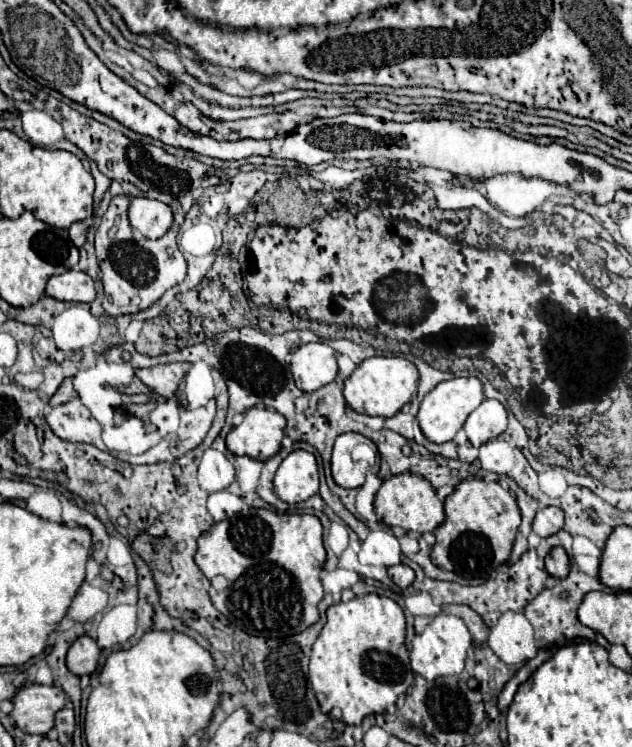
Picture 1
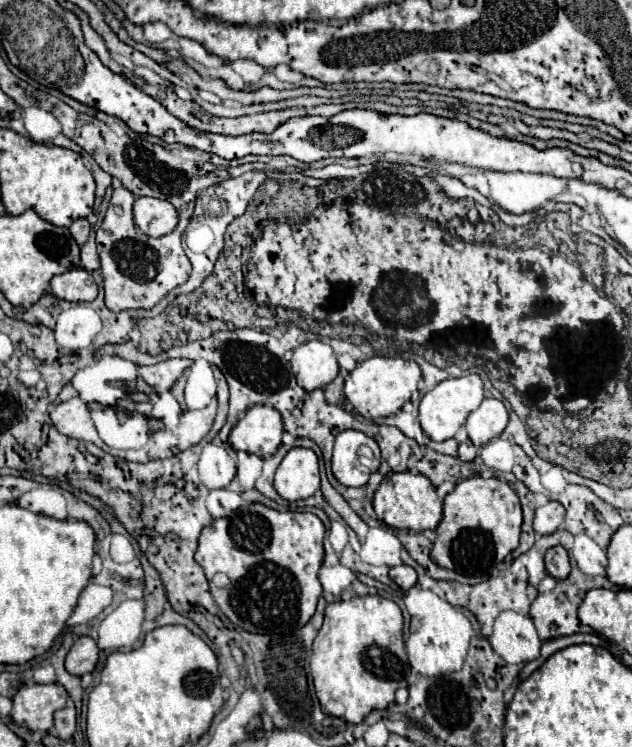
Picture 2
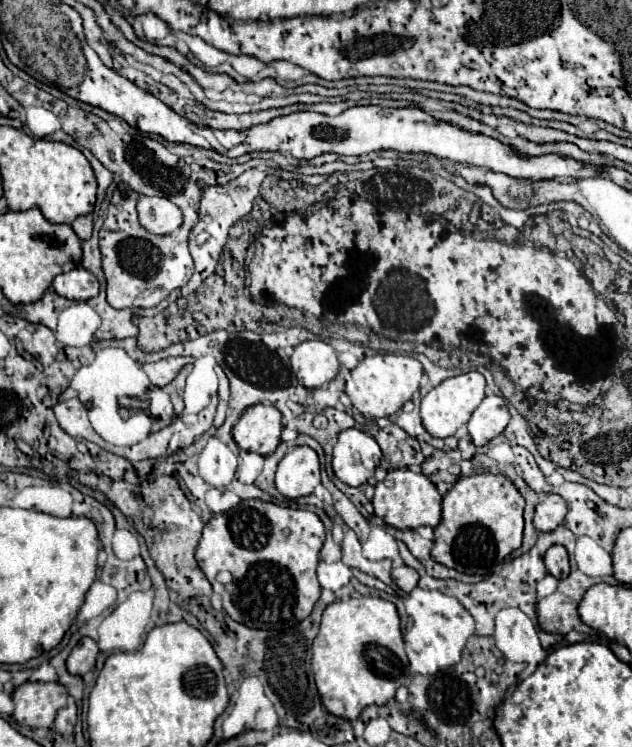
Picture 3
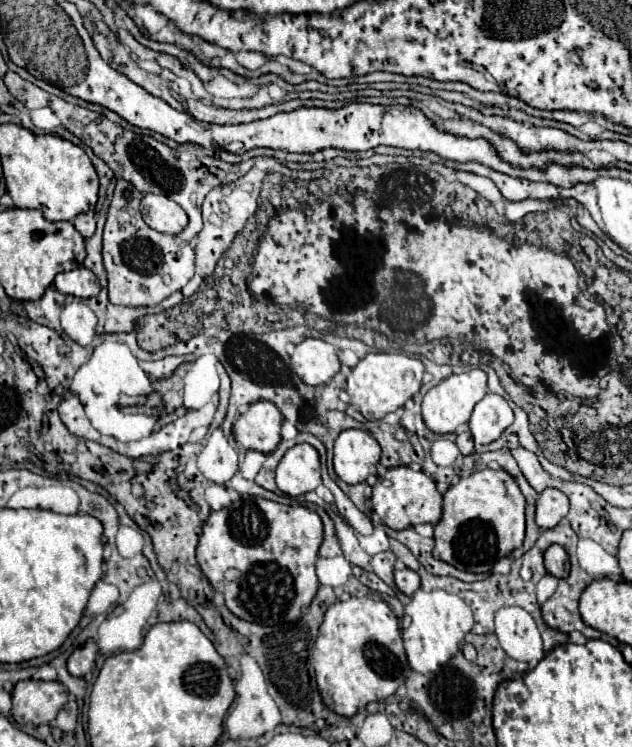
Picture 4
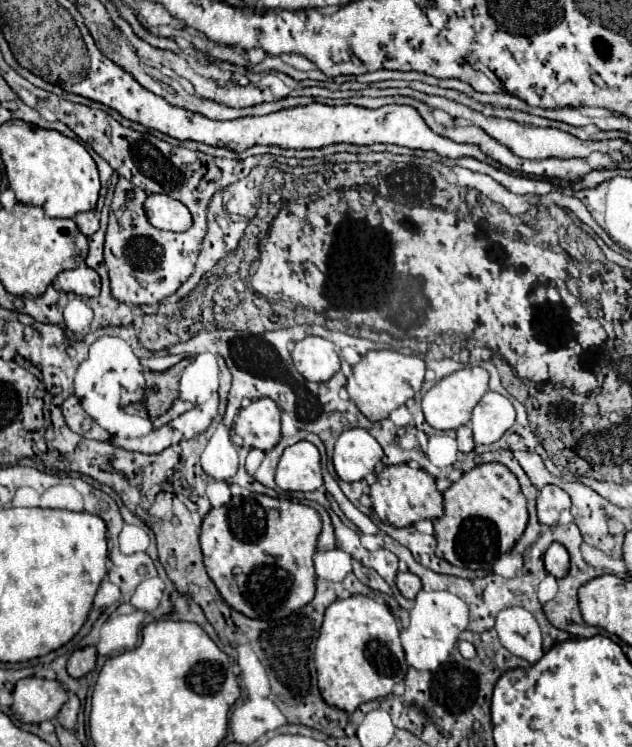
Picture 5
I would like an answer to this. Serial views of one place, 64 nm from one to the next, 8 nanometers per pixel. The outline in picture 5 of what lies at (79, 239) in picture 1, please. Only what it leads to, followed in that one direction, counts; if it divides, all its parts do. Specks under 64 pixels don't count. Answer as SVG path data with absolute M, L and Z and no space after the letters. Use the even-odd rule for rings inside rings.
M80 212L80 214L76 214L76 216L74 216L74 222L78 224L80 232L84 232L86 236L94 234L94 232L100 228L98 218L94 216L94 212Z

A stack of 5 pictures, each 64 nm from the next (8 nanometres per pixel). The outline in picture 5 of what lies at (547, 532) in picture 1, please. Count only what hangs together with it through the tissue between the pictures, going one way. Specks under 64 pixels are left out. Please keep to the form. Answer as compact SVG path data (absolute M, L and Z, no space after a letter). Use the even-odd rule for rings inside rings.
M544 486L538 490L538 520L540 524L552 526L558 522L560 512L570 508L570 496L560 486Z

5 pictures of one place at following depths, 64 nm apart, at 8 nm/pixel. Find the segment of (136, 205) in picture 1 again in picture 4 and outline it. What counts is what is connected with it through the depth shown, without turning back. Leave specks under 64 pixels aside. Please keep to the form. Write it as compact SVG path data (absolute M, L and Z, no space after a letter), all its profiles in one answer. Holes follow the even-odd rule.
M144 194L140 210L144 222L158 232L178 234L188 226L188 216L184 208L164 194Z

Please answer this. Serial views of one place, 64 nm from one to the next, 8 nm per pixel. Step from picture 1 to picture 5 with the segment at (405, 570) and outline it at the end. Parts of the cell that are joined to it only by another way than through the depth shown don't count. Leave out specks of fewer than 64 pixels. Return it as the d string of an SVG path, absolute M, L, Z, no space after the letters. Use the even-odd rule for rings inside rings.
M400 572L398 578L396 578L396 584L398 584L398 590L402 592L402 596L410 598L410 600L414 600L416 594L420 592L420 588L422 588L420 578L412 572Z

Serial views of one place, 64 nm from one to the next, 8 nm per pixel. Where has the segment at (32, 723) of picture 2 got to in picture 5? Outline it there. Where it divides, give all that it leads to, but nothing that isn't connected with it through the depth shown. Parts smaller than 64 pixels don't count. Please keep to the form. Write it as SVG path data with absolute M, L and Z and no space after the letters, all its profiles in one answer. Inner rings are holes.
M22 678L12 692L12 714L20 722L40 724L52 720L62 704L68 700L68 692L58 680L46 678Z

